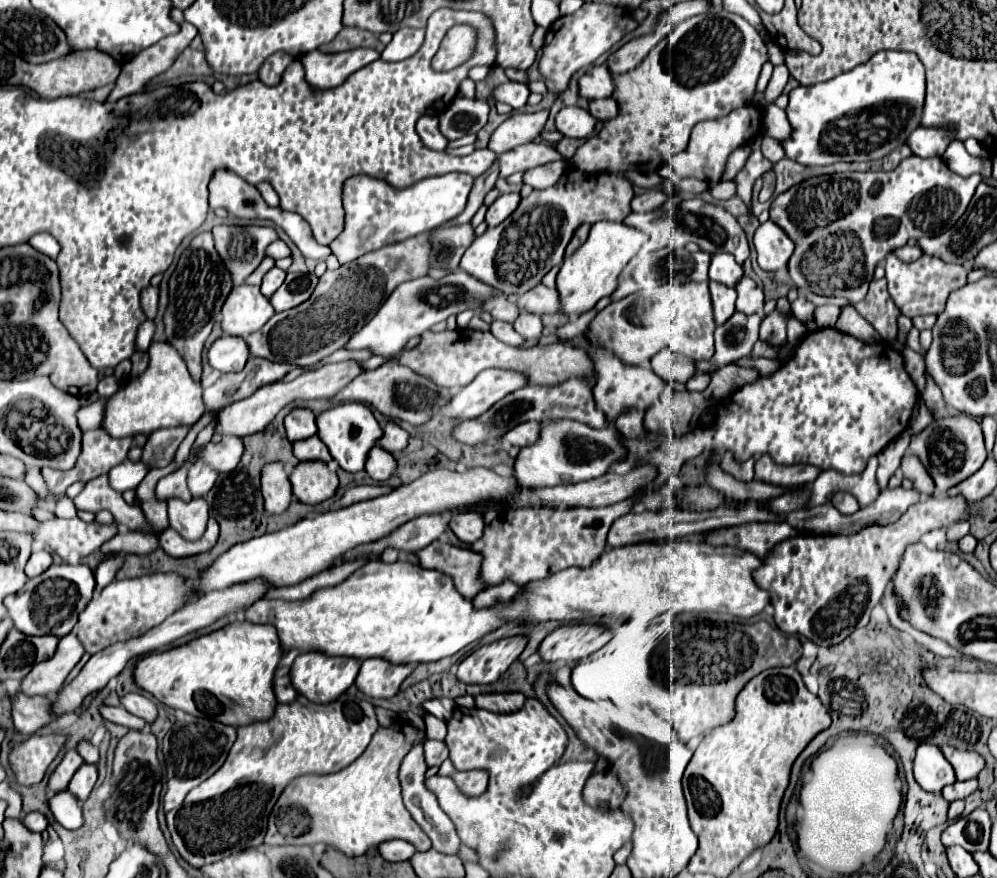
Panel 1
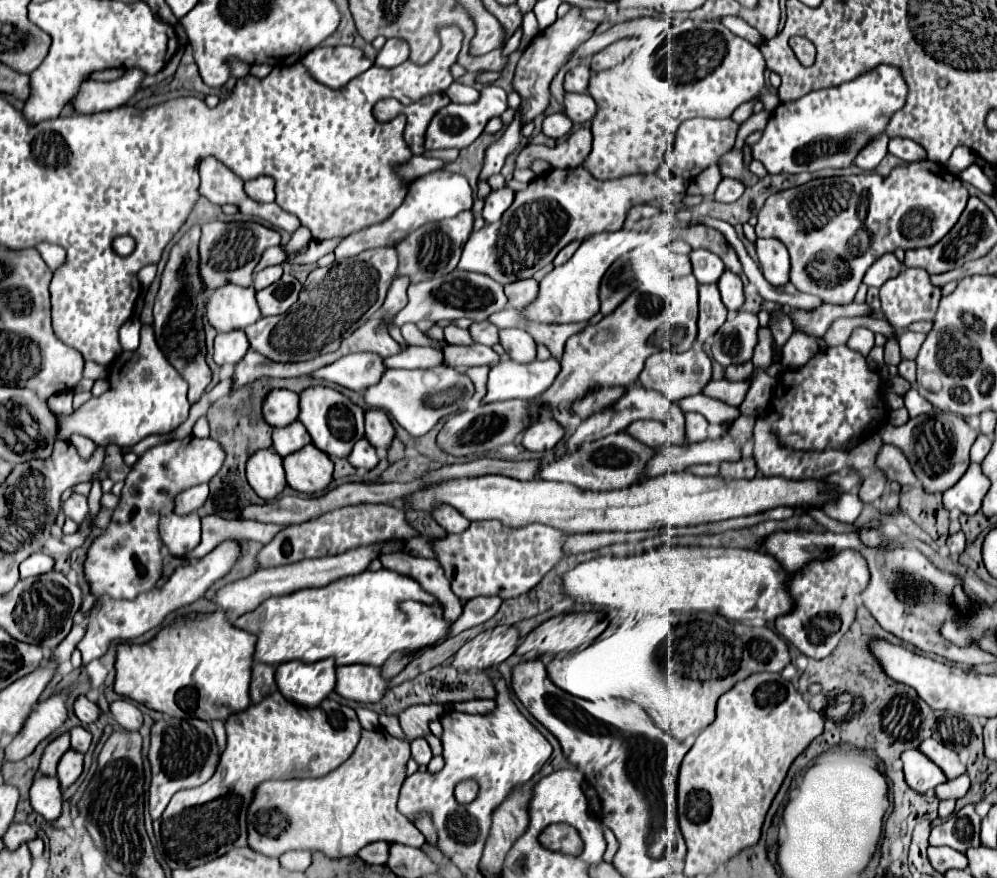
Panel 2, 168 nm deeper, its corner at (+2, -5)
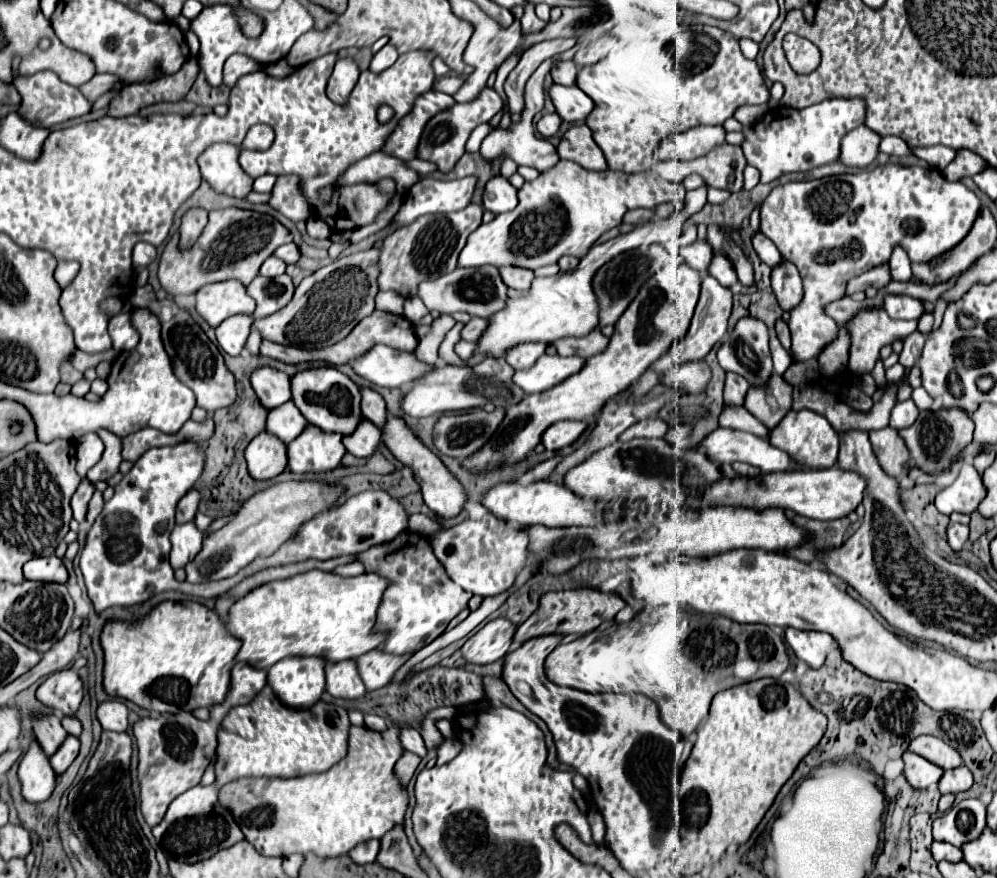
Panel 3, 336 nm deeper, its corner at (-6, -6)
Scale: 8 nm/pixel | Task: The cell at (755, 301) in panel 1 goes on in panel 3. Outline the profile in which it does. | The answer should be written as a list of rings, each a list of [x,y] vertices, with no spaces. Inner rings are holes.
[[[714,250],[714,256],[712,256],[712,262],[708,266],[708,274],[714,276],[720,284],[724,286],[732,286],[738,278],[734,276],[734,268],[730,264],[730,260],[726,260],[726,256],[722,256],[720,252]]]

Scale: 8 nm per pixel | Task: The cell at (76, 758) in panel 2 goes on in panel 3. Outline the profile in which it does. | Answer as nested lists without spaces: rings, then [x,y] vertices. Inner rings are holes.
[[[66,736],[66,740],[58,746],[58,750],[50,756],[50,764],[54,768],[56,774],[62,774],[70,764],[72,760],[78,756],[78,748],[80,748],[80,742],[78,738],[74,736]]]

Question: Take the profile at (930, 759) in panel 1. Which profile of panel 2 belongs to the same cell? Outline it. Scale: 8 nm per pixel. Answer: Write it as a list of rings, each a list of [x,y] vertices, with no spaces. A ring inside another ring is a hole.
[[[920,749],[904,751],[902,761],[904,761],[906,783],[918,793],[928,793],[936,785],[948,781],[944,771],[938,765],[934,765]]]

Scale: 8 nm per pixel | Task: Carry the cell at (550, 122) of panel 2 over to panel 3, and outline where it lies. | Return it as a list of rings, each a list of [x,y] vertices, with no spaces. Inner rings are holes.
[[[544,114],[544,116],[538,120],[536,130],[538,130],[544,138],[550,138],[550,136],[554,136],[554,134],[558,132],[560,122],[562,122],[562,120],[560,120],[558,114]]]

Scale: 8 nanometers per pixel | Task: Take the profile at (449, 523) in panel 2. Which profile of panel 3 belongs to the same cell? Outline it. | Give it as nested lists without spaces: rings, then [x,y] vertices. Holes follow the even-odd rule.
[[[388,414],[386,416],[386,424],[382,426],[382,436],[384,436],[384,444],[388,446],[388,450],[394,454],[396,460],[400,460],[404,466],[408,466],[412,472],[414,472],[414,480],[420,484],[420,492],[424,496],[424,502],[426,506],[442,516],[442,518],[452,518],[456,516],[464,502],[466,502],[466,494],[464,494],[464,488],[460,486],[460,482],[448,472],[448,468],[440,462],[440,458],[436,454],[432,454],[422,442],[420,438],[406,426],[406,422],[398,416],[392,416]]]

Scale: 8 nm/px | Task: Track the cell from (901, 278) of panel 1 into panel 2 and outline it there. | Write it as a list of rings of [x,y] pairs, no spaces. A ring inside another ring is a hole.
[[[906,267],[904,271],[900,271],[896,277],[888,279],[880,287],[882,311],[894,329],[906,329],[914,321],[932,321],[938,311],[940,297],[942,297],[942,287],[936,287],[930,281],[930,273],[920,267]]]

